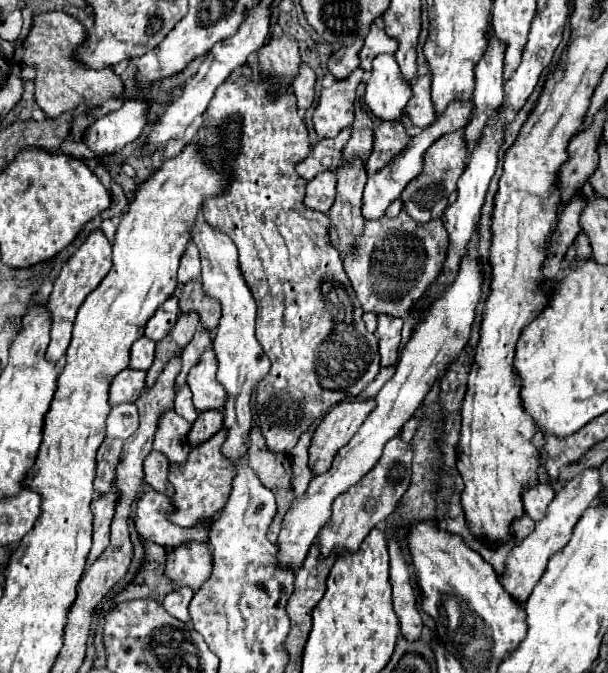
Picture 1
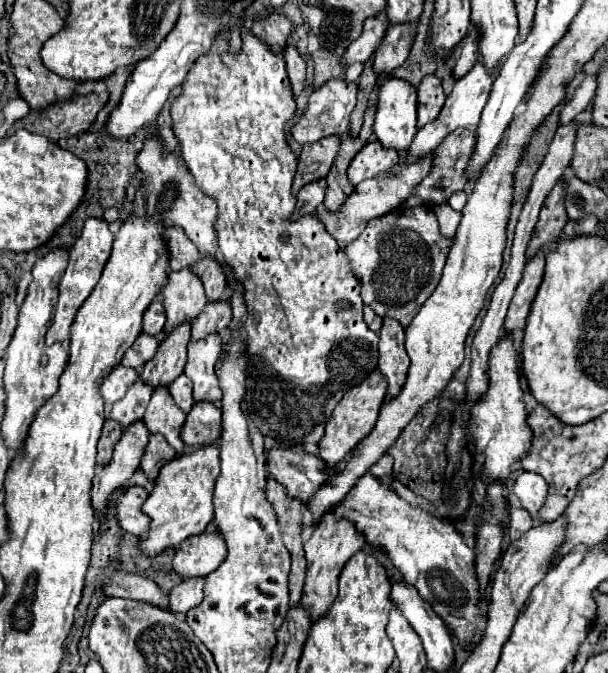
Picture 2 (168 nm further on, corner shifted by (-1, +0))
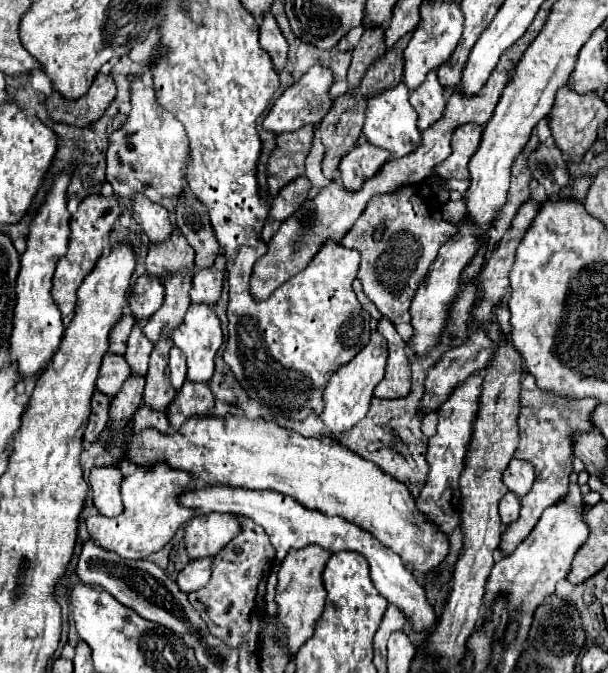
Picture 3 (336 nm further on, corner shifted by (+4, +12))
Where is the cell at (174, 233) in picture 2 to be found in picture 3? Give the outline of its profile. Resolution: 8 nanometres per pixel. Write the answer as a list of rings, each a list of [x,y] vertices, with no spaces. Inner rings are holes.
[[[138,196],[138,200],[132,200],[132,204],[134,204],[132,216],[144,228],[150,242],[160,244],[160,242],[166,242],[172,236],[176,226],[170,220],[170,214],[166,212],[166,208],[146,200],[144,196]]]

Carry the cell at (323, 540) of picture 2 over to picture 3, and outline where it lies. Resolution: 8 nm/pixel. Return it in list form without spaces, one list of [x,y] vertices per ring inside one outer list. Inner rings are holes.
[[[306,546],[300,550],[290,550],[290,554],[282,560],[282,568],[278,572],[278,588],[276,588],[278,630],[288,632],[288,648],[292,656],[312,636],[314,624],[324,610],[326,588],[322,582],[322,572],[330,556],[332,556],[330,550],[324,550],[318,546]]]

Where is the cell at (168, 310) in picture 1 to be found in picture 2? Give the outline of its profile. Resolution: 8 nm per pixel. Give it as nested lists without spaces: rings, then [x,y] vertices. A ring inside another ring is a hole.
[[[153,300],[153,304],[143,314],[143,332],[151,334],[151,336],[159,336],[163,332],[165,320],[167,320],[167,316],[165,316],[165,308],[163,308],[161,300]]]

